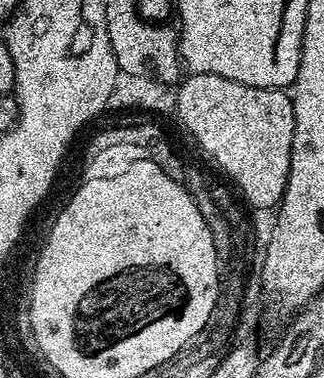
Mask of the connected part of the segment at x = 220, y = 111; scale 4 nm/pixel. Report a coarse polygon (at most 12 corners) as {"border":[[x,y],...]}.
{"border":[[189,73],[179,115],[257,209],[280,205],[292,96]]}

